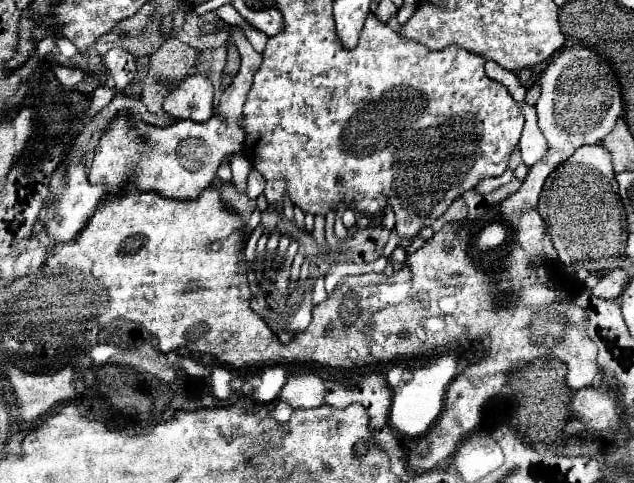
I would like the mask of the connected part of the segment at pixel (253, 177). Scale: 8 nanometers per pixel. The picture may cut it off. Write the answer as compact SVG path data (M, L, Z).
M251 169L251 173L249 173L249 183L247 183L247 197L249 197L249 199L257 199L257 197L263 193L263 189L265 189L263 177L261 177L255 169Z

